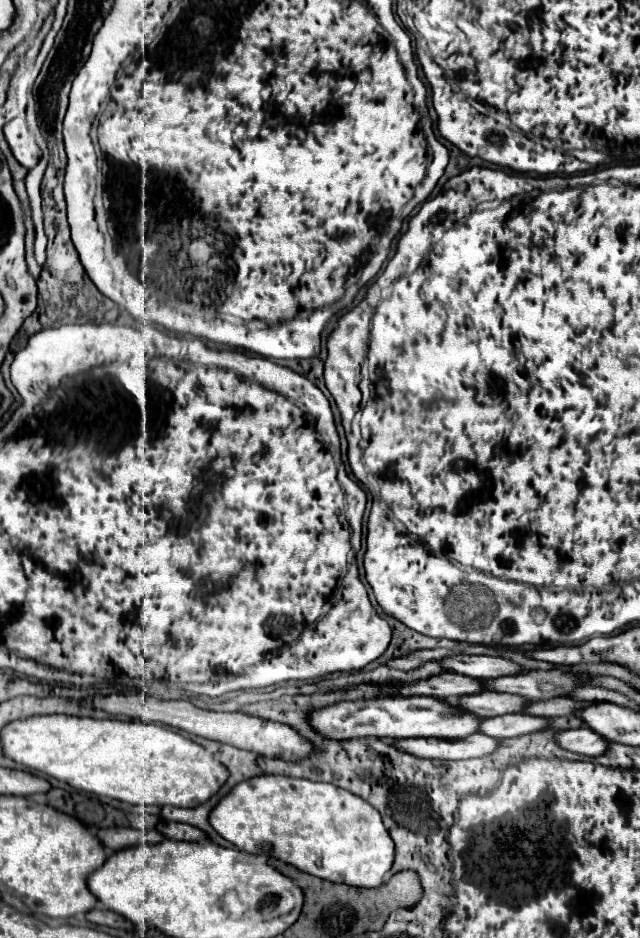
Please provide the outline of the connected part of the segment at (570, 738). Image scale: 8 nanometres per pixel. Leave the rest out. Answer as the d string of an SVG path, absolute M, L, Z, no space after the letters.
M578 728L578 730L560 732L558 744L566 750L572 750L584 756L602 756L608 750L610 742L590 728Z

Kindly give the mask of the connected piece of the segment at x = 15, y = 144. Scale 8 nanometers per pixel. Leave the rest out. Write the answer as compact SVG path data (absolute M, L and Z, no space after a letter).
M14 118L4 126L4 136L10 144L10 150L14 154L14 158L24 166L24 168L34 168L40 162L42 150L36 144L32 132L28 130L26 120L22 118Z

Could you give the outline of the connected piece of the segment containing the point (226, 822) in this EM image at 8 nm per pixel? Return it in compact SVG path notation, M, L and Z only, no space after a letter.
M256 776L236 786L224 796L210 814L214 830L248 854L276 856L302 872L330 882L342 882L356 888L378 888L384 884L394 862L394 840L382 824L380 812L360 796L326 782L312 782L288 776Z

